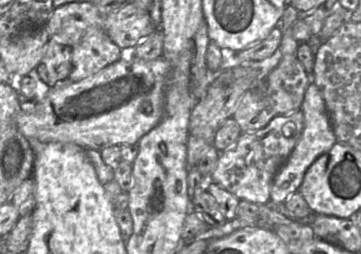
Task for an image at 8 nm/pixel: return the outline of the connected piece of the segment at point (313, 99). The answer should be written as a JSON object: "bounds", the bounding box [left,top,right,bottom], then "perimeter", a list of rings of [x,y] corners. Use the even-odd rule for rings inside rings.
{"bounds":[270,80,337,203],"perimeter":[[[312,80],[308,84],[302,102],[301,110],[304,114],[304,129],[302,135],[291,155],[275,175],[270,188],[270,201],[283,203],[294,192],[299,191],[305,173],[314,161],[322,154],[327,153],[336,143],[337,139],[331,126],[325,102],[321,92]]]}

